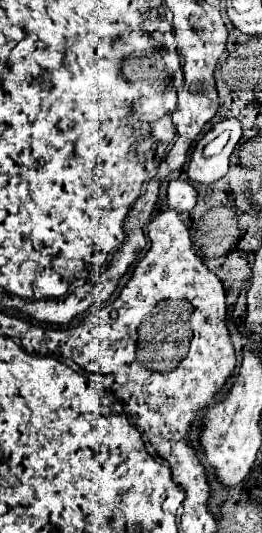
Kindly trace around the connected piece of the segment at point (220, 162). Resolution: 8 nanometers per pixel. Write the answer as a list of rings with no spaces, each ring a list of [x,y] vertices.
[[[223,120],[215,124],[195,146],[187,176],[195,184],[213,184],[213,178],[223,178],[229,168],[229,156],[241,138],[241,124],[237,120]]]

